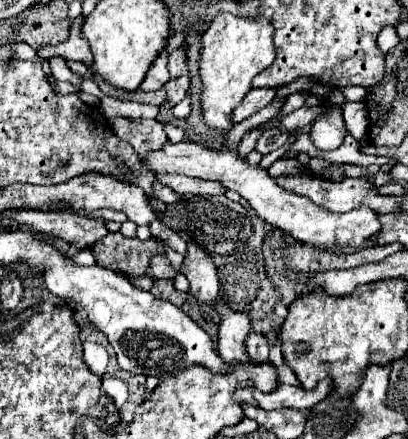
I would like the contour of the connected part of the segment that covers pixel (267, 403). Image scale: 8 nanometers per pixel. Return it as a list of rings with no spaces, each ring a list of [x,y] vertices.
[[[330,378],[322,380],[314,390],[304,390],[302,386],[288,386],[278,384],[272,392],[260,392],[254,388],[254,398],[258,400],[258,406],[264,410],[276,410],[276,408],[312,408],[314,404],[322,402],[330,394],[332,382]]]

